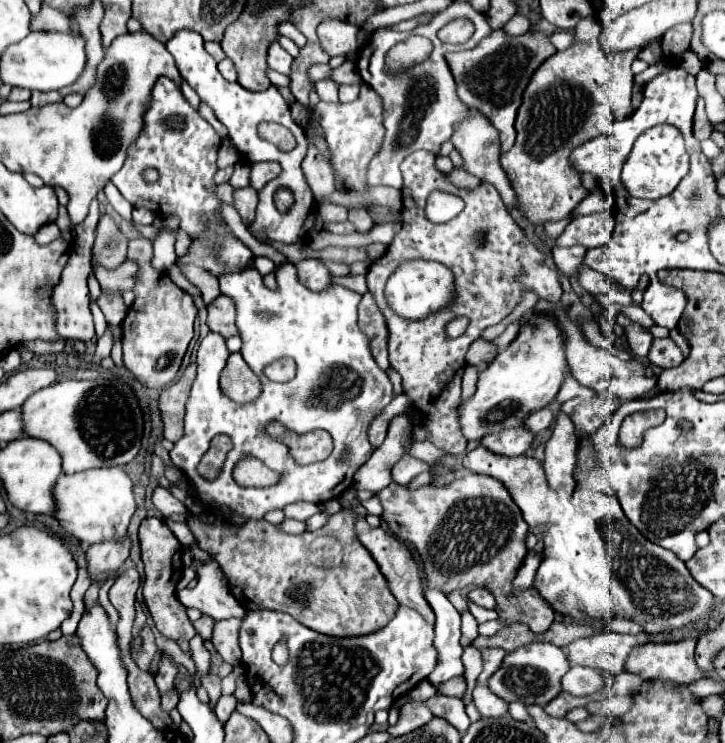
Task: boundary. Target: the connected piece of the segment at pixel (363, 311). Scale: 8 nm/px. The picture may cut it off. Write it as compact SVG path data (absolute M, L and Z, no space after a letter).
M369 292L359 302L359 328L371 340L373 360L381 370L387 370L387 324L379 308L375 308L375 300Z

